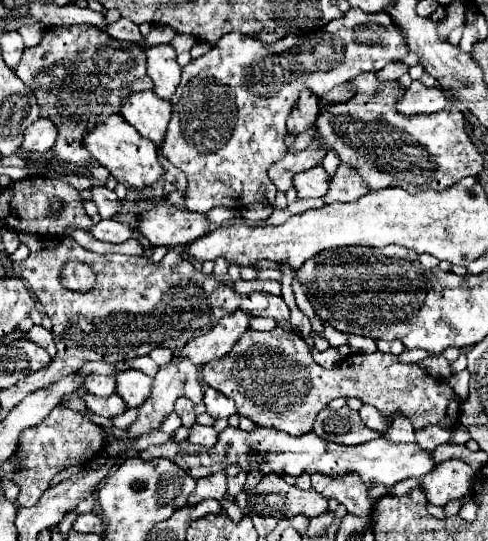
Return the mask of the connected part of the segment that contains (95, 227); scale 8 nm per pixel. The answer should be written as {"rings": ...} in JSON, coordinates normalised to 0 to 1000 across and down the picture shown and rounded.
{"rings":[[[207,405],[203,412],[191,412],[182,431],[207,445],[223,449],[252,449],[260,442],[281,442],[293,455],[295,462],[318,458],[281,423],[268,423],[244,409],[232,405]]]}

